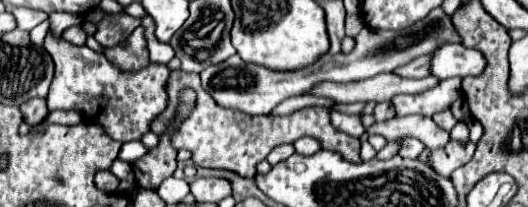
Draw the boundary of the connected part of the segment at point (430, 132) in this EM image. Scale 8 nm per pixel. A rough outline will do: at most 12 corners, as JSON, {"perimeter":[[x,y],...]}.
{"perimeter":[[395,117],[375,123],[367,133],[387,141],[415,137],[427,149],[439,149],[449,133],[429,117]]}

